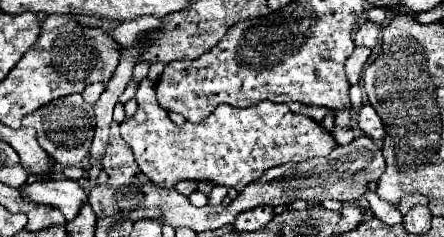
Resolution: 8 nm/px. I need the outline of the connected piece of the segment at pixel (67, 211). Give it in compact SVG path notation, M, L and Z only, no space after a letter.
M36 180L36 182L28 182L20 188L20 194L26 202L34 202L34 204L46 204L52 208L58 208L66 220L72 220L76 216L76 212L80 212L82 202L86 200L86 192L82 190L82 186L76 180Z

